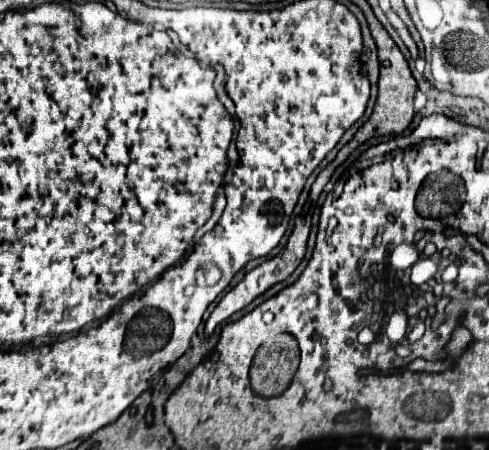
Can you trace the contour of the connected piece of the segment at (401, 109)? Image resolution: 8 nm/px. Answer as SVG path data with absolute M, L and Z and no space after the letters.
M381 66L381 68L379 68L379 94L377 94L377 102L375 102L375 108L373 108L371 118L360 127L353 139L339 150L337 158L317 176L317 180L315 180L313 186L311 186L311 192L309 192L309 200L315 202L315 200L319 198L323 186L329 182L335 172L335 168L337 168L339 164L343 164L353 150L372 138L375 130L377 137L381 136L381 134L377 134L378 130L383 130L384 135L397 135L402 134L403 130L409 128L409 124L411 124L411 120L413 120L413 116L415 116L415 112L413 112L413 96L415 96L415 92L417 92L417 82L415 82L415 78L411 76L409 66Z

